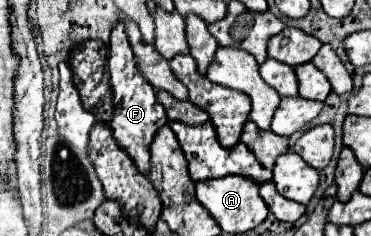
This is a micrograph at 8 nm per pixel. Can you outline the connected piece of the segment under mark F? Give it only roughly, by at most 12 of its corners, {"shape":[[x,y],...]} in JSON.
{"shape":[[122,22],[108,54],[116,142],[150,170],[154,132],[168,122],[140,74]]}

